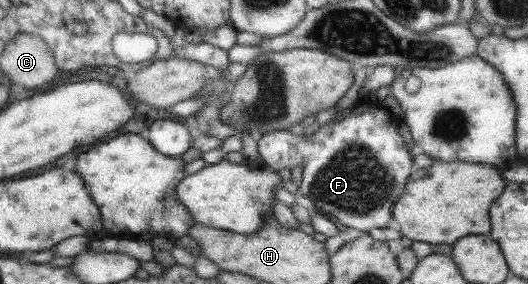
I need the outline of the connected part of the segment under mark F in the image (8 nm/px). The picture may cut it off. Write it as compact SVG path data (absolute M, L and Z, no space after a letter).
M380 107L369 108L366 111L361 112L360 114L346 114L341 120L331 120L327 122L317 130L305 136L305 134L292 134L290 130L276 130L274 132L265 132L259 140L256 142L257 152L260 155L259 160L261 163L265 163L269 168L273 169L275 172L279 172L283 168L288 168L291 170L294 166L298 164L302 164L302 177L301 181L298 184L298 193L305 196L305 198L309 198L311 200L313 206L324 215L335 216L337 220L343 225L349 228L355 228L355 230L359 230L362 234L366 234L367 230L370 228L380 228L385 230L387 222L391 220L391 206L395 204L395 201L401 194L403 194L403 188L405 188L405 182L407 182L407 178L409 178L409 174L411 174L411 162L413 162L413 158L411 158L411 153L407 151L407 146L405 146L405 142L403 142L403 138L399 135L397 131L398 124L400 123L399 118L393 116L389 111Z

